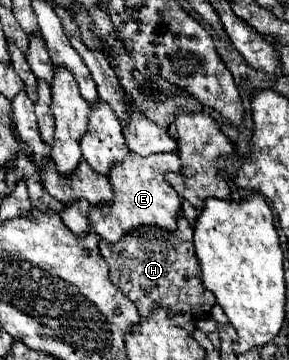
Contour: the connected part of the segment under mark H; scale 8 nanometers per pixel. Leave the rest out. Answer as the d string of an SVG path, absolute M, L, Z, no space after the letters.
M179 215L175 231L163 231L159 227L137 227L129 231L119 243L99 243L101 257L109 265L113 285L127 295L139 313L147 317L157 305L169 315L189 313L195 319L207 317L215 305L213 293L207 293L199 281L199 265L193 249L193 227Z

